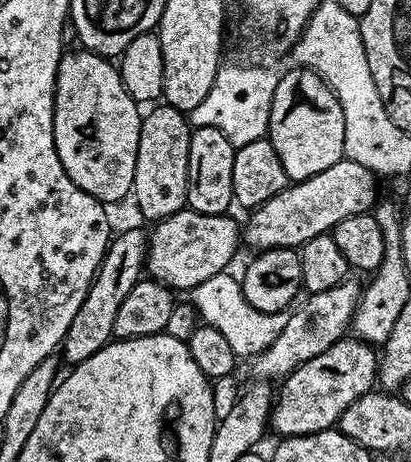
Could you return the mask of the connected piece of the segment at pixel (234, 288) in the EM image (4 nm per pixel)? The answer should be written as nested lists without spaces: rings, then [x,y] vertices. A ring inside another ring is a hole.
[[[228,271],[215,274],[211,278],[207,278],[207,282],[203,282],[199,287],[192,289],[191,296],[197,303],[197,312],[201,315],[200,319],[206,324],[215,326],[215,330],[219,330],[226,336],[227,342],[231,342],[231,350],[235,350],[238,354],[256,353],[265,347],[266,343],[274,340],[279,331],[279,316],[275,312],[257,312],[253,304],[247,302],[247,298],[241,292],[241,285],[236,275],[229,276]]]

